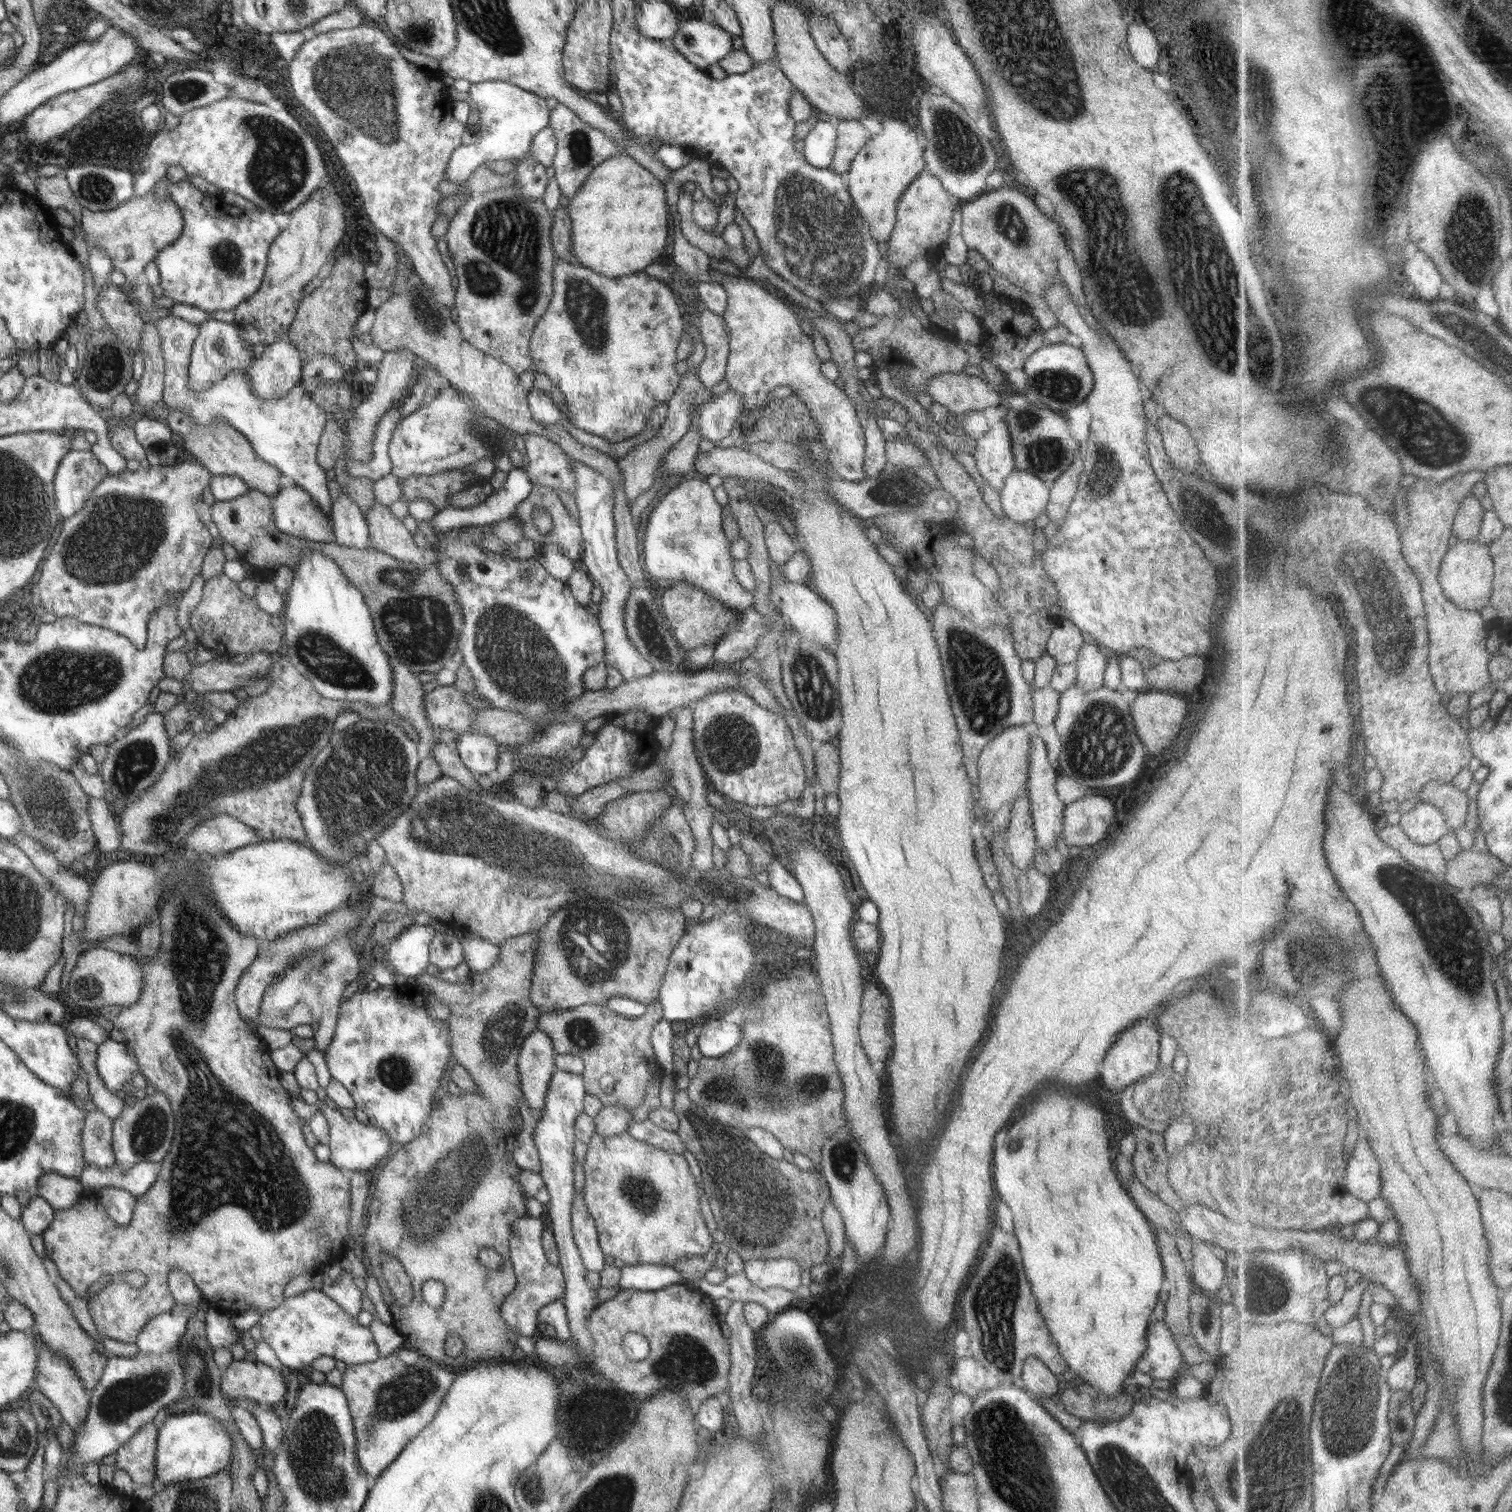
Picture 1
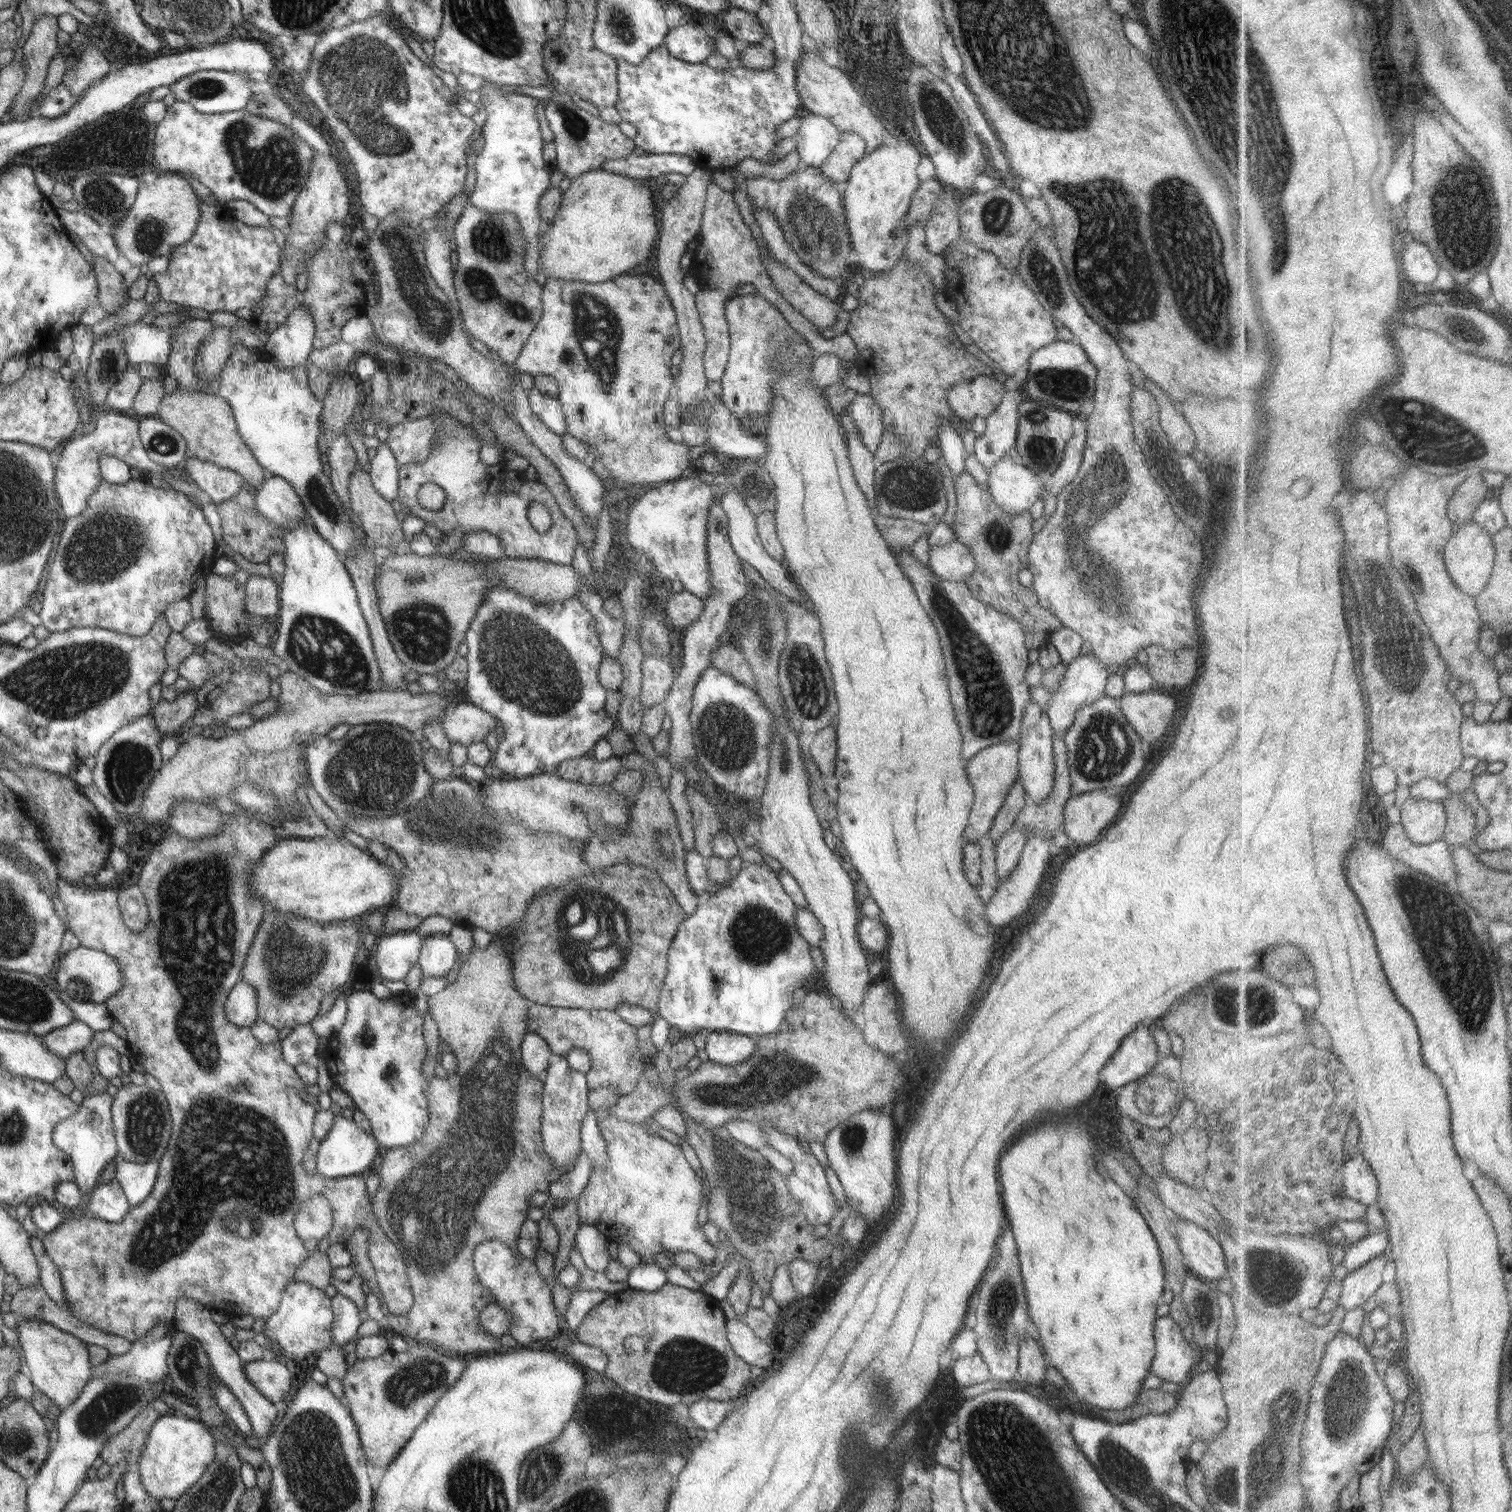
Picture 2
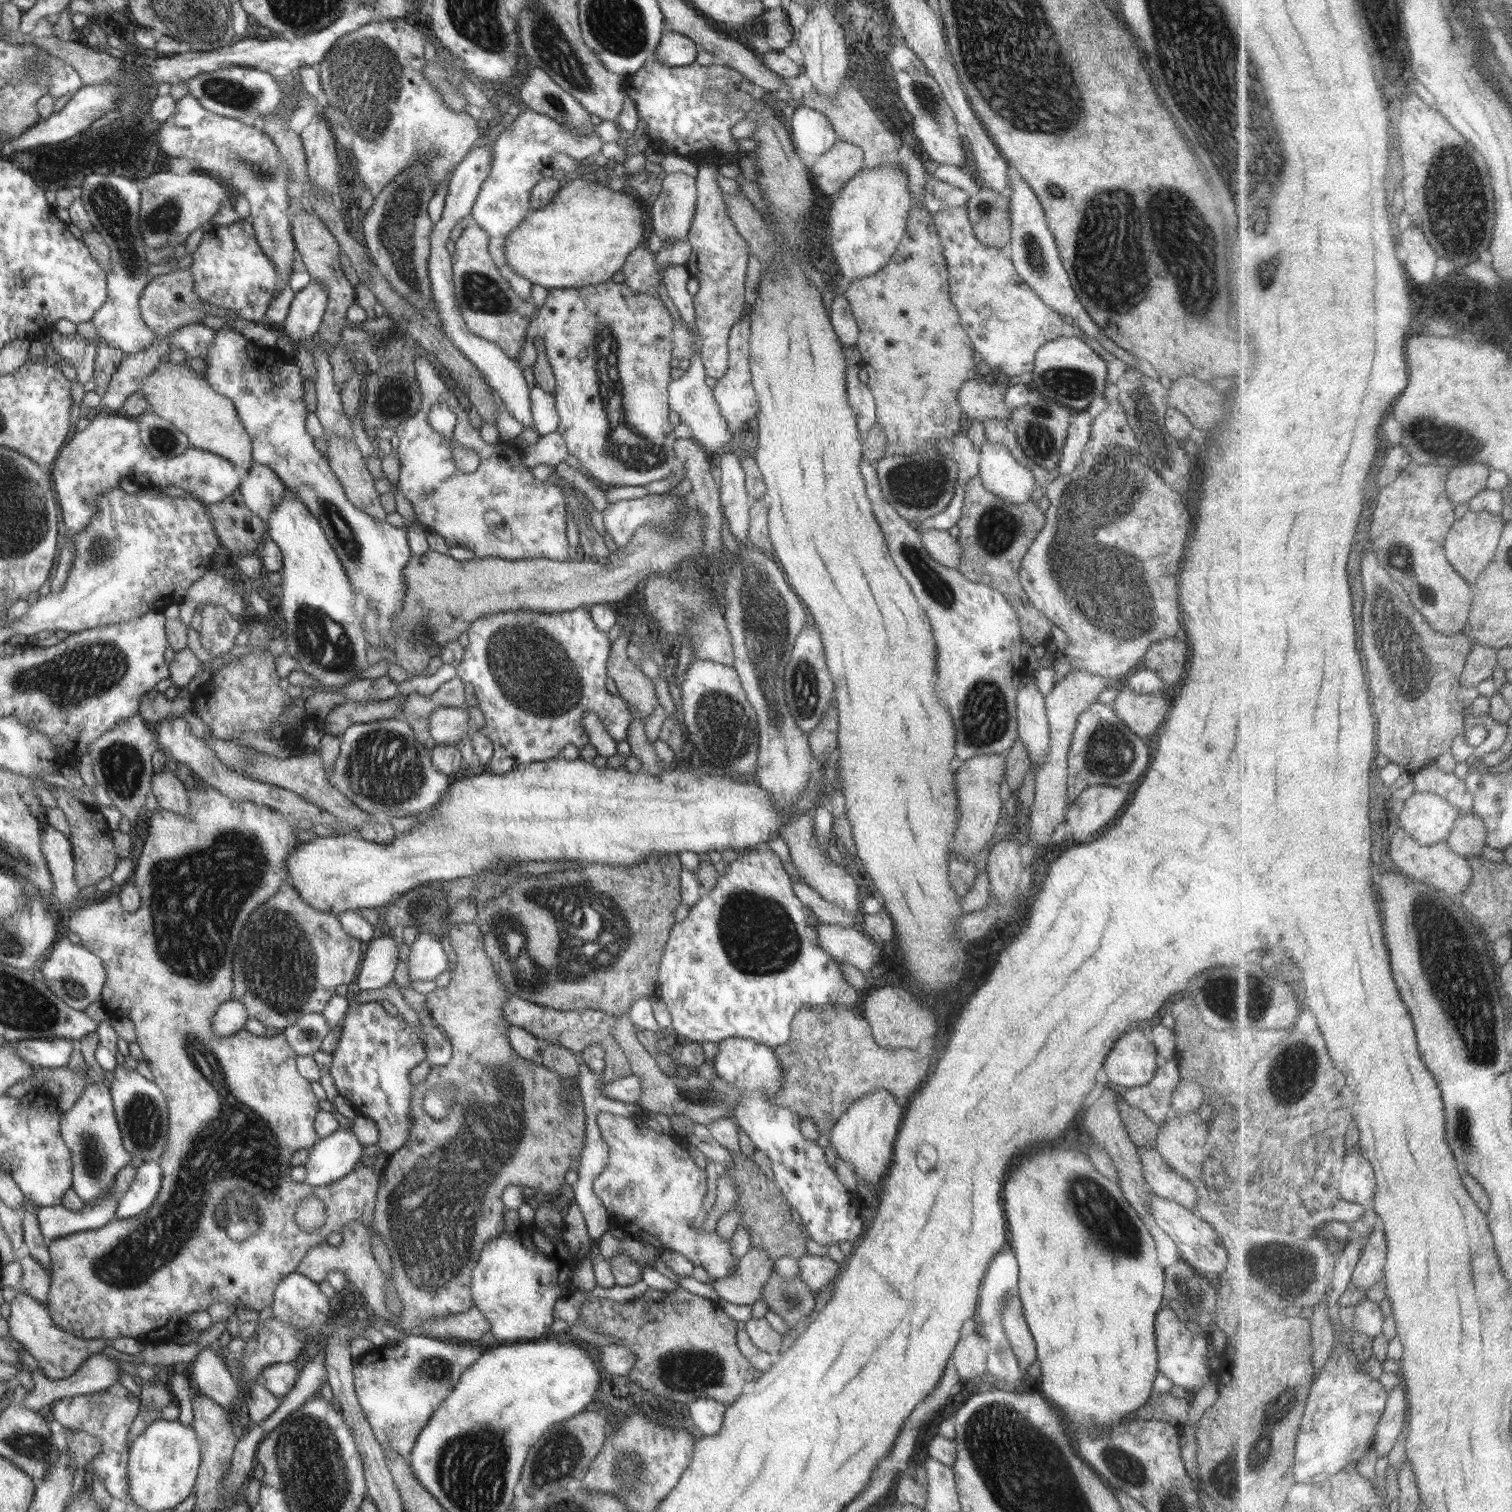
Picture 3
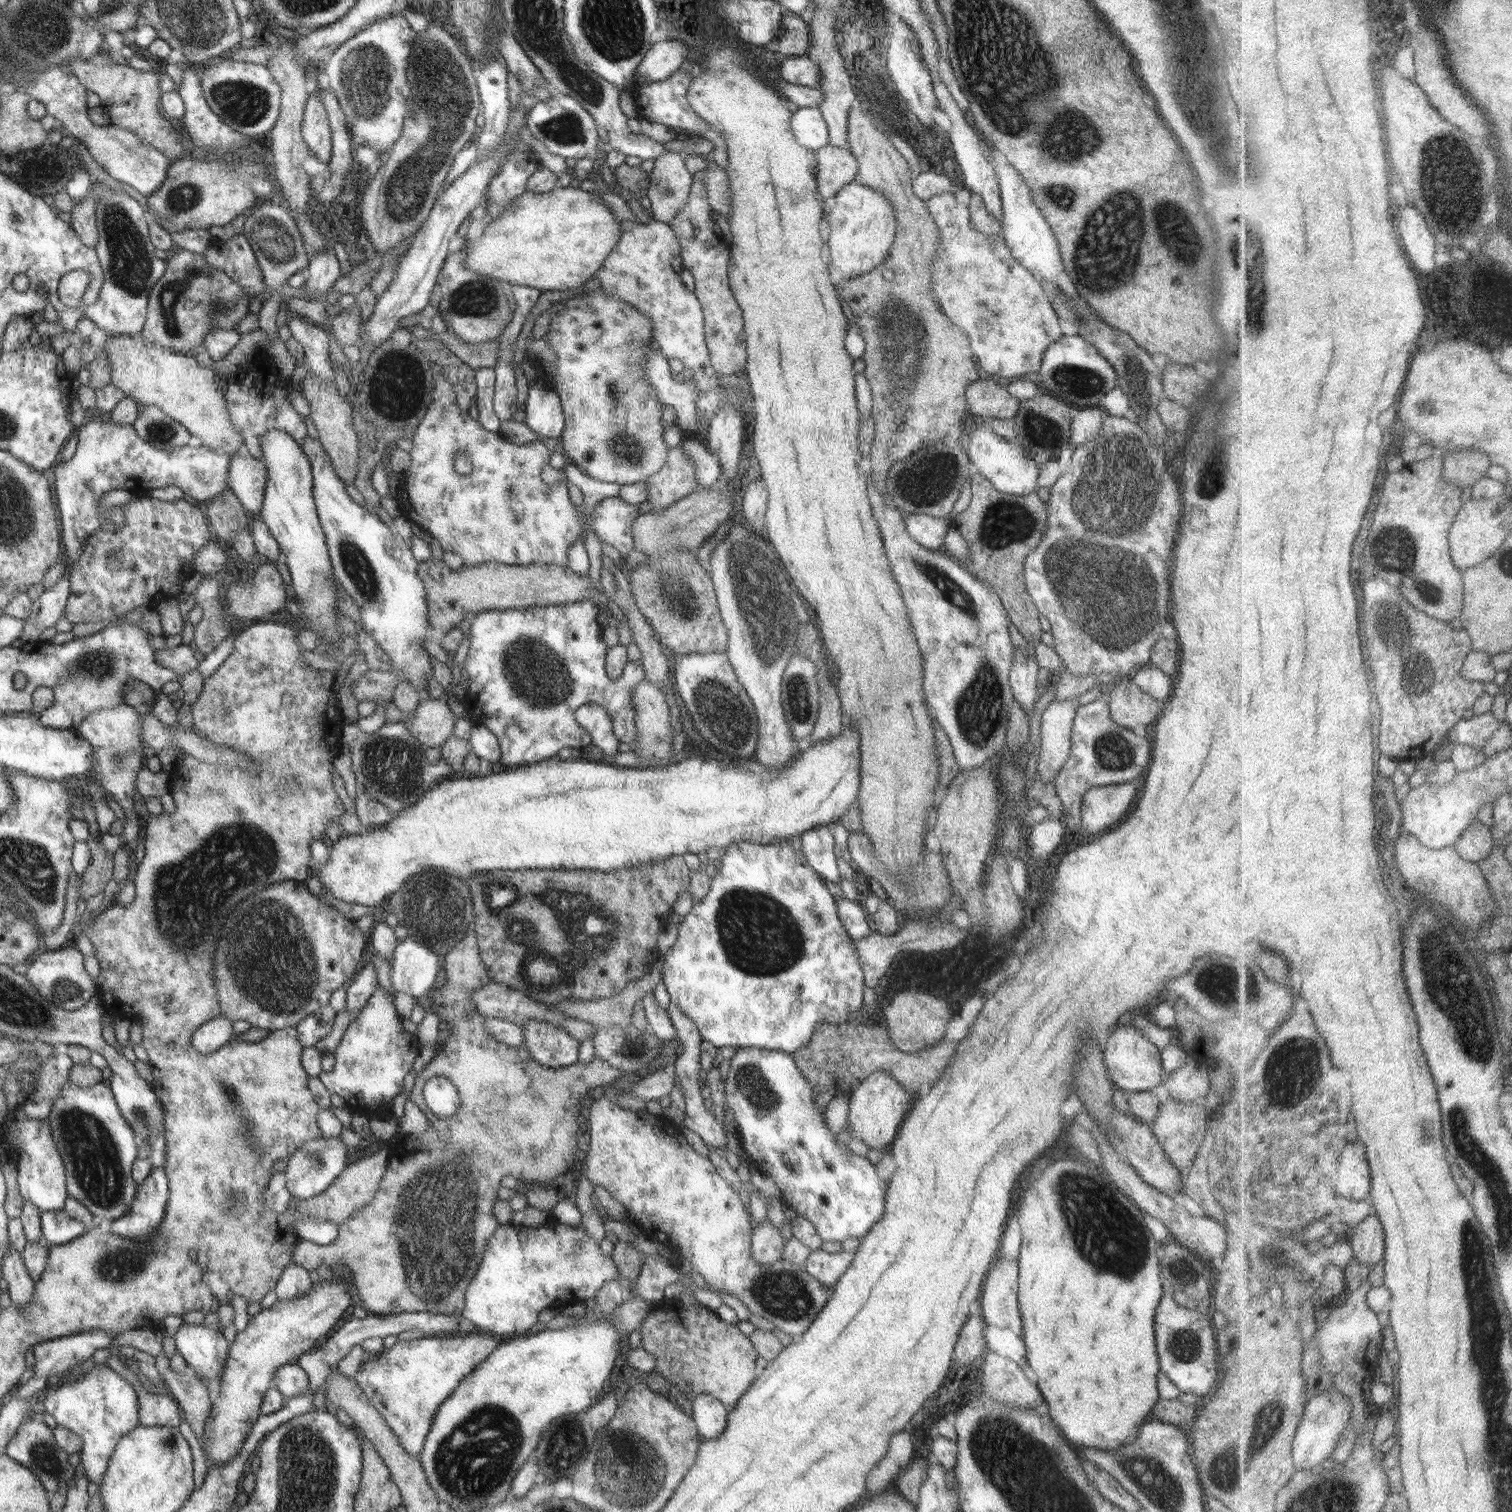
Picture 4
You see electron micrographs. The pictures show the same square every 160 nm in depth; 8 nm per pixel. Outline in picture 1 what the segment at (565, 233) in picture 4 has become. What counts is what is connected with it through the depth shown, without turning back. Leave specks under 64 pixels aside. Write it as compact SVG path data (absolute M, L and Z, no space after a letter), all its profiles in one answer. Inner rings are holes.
M626 154L610 156L598 164L583 180L580 190L571 198L567 211L571 218L571 251L573 257L568 262L591 268L598 274L618 278L642 272L654 263L666 248L668 238L668 204L666 190L646 168L638 165L634 158Z

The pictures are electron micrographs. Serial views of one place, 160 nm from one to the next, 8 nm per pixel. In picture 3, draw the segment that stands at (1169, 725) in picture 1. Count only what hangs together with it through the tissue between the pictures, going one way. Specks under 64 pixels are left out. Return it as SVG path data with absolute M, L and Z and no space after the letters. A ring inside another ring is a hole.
M1121 682L1118 696L1111 706L1136 736L1146 738L1165 721L1170 701L1162 694L1138 694Z

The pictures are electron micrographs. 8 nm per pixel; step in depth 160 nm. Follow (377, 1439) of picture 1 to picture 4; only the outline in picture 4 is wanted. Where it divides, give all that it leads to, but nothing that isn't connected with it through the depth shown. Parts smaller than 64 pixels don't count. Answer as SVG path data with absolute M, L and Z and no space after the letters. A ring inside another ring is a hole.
M473 1332L466 1338L427 1336L410 1340L400 1339L392 1348L380 1352L375 1361L361 1365L354 1377L370 1404L398 1436L403 1450L419 1457L437 1408L478 1363L484 1362L496 1350L500 1344L498 1338L497 1335L489 1333Z

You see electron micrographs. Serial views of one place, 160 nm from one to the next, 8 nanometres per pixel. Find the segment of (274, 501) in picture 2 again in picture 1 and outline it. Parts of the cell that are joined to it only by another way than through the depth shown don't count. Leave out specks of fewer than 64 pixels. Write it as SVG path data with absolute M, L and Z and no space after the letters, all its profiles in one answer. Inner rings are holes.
M296 485L283 490L280 489L278 495L271 497L272 501L273 498L276 500L276 502L272 504L272 514L274 514L275 526L280 528L281 531L284 531L285 534L318 543L335 543L332 520L329 521L328 518L326 518L326 514L318 508L317 502L313 502L312 496L310 496L308 492L302 490L302 487Z

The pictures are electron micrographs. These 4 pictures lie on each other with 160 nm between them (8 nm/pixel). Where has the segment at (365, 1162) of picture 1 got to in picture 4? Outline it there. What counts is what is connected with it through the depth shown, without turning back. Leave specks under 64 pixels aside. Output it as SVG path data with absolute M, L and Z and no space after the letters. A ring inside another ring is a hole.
M320 1137L305 1142L288 1160L285 1177L292 1197L309 1199L322 1194L346 1168L346 1146L340 1137Z

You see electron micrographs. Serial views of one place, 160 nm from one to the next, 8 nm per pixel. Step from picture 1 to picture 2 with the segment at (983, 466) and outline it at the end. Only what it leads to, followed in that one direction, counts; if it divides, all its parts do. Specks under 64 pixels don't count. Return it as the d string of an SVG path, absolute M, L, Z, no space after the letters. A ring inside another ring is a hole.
M1012 390L1012 397L1003 401L989 414L984 434L975 440L973 455L990 470L999 460L1008 457L1017 441L1019 404L1022 393Z

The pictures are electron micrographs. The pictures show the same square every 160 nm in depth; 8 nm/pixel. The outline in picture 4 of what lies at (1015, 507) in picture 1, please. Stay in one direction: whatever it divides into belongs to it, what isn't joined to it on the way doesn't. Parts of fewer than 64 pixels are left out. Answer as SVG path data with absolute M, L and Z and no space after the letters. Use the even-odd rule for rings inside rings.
M980 419L976 429L968 434L968 437L970 440L967 452L975 472L990 481L996 490L1011 496L1027 496L1037 491L1040 466L1028 456L1022 446L1016 446L1012 440L999 436L992 429L985 429Z

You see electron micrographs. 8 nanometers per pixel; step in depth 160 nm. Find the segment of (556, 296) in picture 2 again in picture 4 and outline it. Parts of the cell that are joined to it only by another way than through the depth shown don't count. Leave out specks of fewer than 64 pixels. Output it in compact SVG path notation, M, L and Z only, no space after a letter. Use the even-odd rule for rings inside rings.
M596 289L576 294L550 320L546 341L555 352L557 364L553 390L561 402L565 420L560 433L561 451L600 482L634 484L656 474L665 465L669 449L663 438L666 431L662 424L663 404L641 371L649 344L655 345L653 322L622 298L606 293Z

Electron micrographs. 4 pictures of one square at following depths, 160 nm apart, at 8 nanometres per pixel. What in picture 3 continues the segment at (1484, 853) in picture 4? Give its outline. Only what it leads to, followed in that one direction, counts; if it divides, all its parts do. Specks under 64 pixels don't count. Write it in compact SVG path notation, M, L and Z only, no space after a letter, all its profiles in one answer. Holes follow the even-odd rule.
M1463 812L1448 842L1458 854L1471 857L1482 855L1484 848L1489 845L1488 837L1488 827L1484 818L1476 812Z

